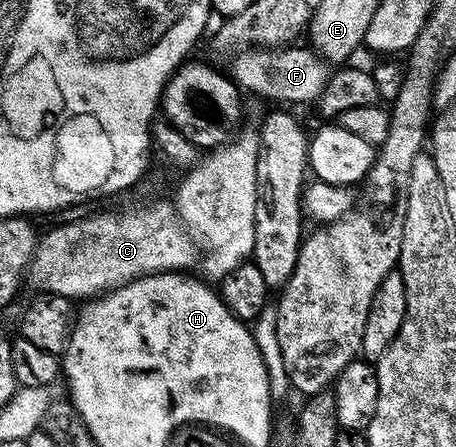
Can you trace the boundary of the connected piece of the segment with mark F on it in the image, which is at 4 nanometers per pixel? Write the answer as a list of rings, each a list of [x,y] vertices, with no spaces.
[[[254,48],[238,55],[237,62],[231,69],[231,77],[242,91],[250,90],[253,94],[262,94],[273,102],[290,102],[293,106],[305,106],[308,102],[316,103],[329,89],[331,66],[320,54],[312,49],[297,50],[285,48],[280,52],[262,52]]]

